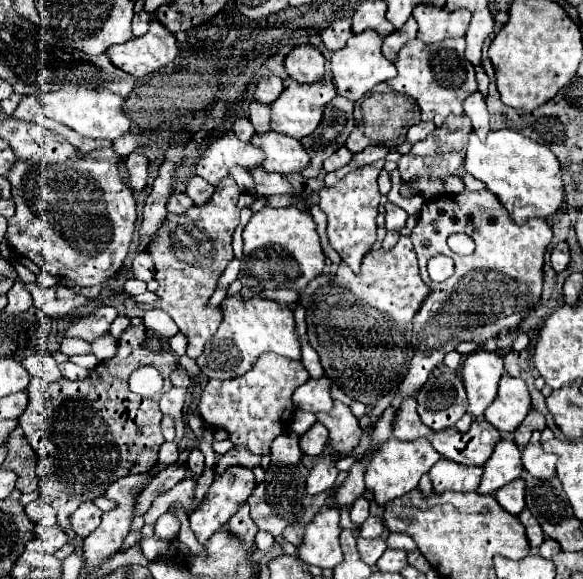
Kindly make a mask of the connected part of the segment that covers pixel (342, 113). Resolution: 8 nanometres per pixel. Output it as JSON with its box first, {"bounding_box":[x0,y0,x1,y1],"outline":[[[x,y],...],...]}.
{"bounding_box":[301,95,355,177],"outline":[[[337,95],[325,105],[323,119],[311,135],[303,137],[301,143],[307,145],[311,163],[307,171],[303,173],[305,177],[317,177],[319,171],[323,169],[323,161],[337,151],[339,147],[345,145],[347,135],[351,133],[355,121],[353,121],[353,103],[349,99],[343,99]]]}

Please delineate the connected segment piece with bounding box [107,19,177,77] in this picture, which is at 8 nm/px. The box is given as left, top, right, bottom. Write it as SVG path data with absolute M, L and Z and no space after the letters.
M153 19L145 35L111 47L107 55L119 69L131 73L133 77L145 77L177 57L177 43L175 35Z

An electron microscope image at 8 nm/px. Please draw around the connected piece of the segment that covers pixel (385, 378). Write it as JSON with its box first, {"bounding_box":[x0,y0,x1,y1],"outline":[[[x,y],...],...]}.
{"bounding_box":[299,237,431,405],"outline":[[[401,237],[401,241],[391,251],[369,251],[363,257],[363,265],[359,273],[349,271],[345,263],[339,265],[333,275],[319,275],[313,279],[305,291],[299,293],[299,303],[307,311],[307,339],[311,347],[319,353],[321,365],[327,377],[351,399],[361,401],[365,405],[377,403],[387,393],[395,391],[397,385],[407,375],[407,367],[413,355],[411,349],[411,331],[413,317],[419,313],[423,301],[429,297],[431,287],[421,281],[415,249],[409,237]]]}

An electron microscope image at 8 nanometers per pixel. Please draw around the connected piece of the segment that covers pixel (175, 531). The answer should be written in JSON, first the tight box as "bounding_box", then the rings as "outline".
{"bounding_box":[153,511,181,541],"outline":[[[167,511],[157,519],[153,537],[163,541],[173,541],[179,535],[179,527],[181,527],[181,521],[177,519],[177,515],[173,511]]]}

